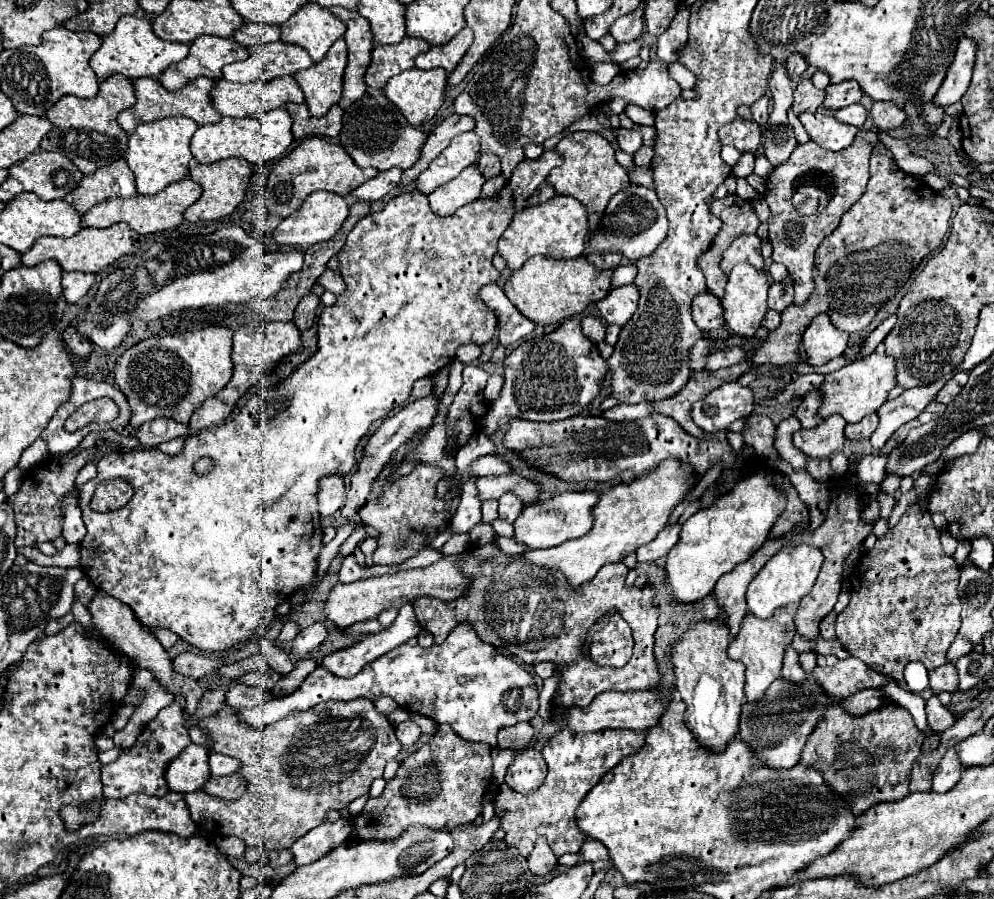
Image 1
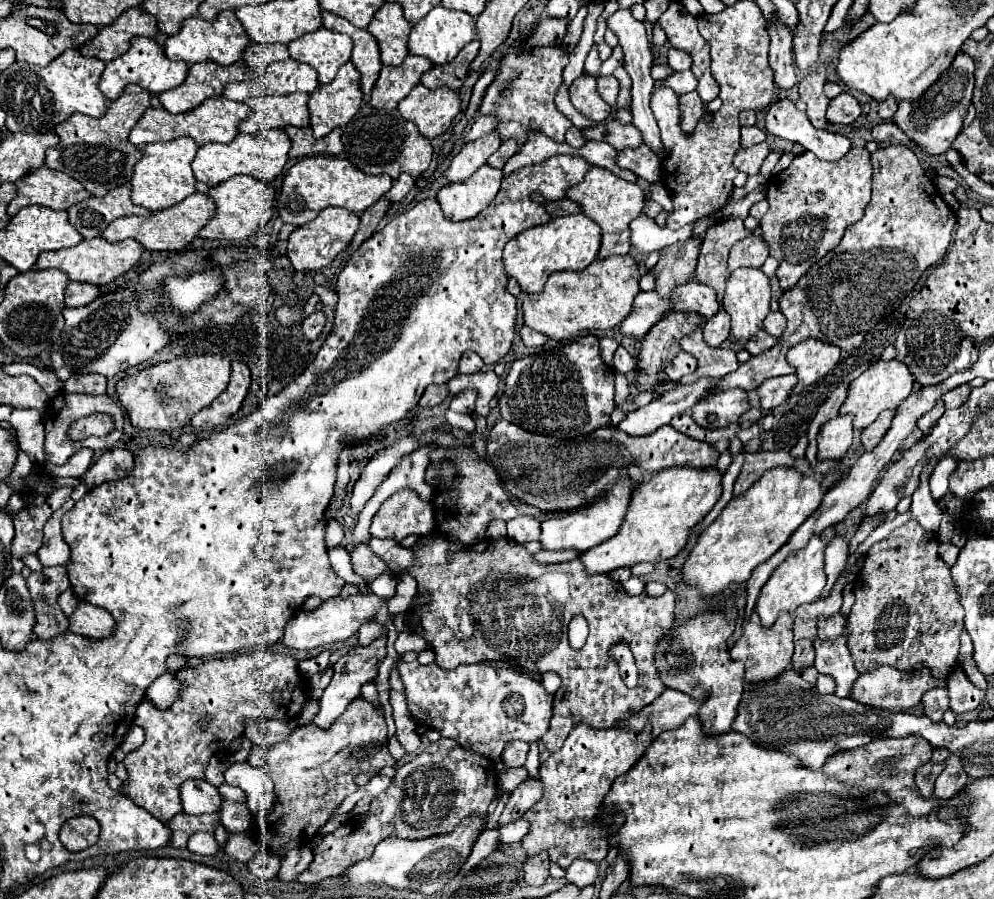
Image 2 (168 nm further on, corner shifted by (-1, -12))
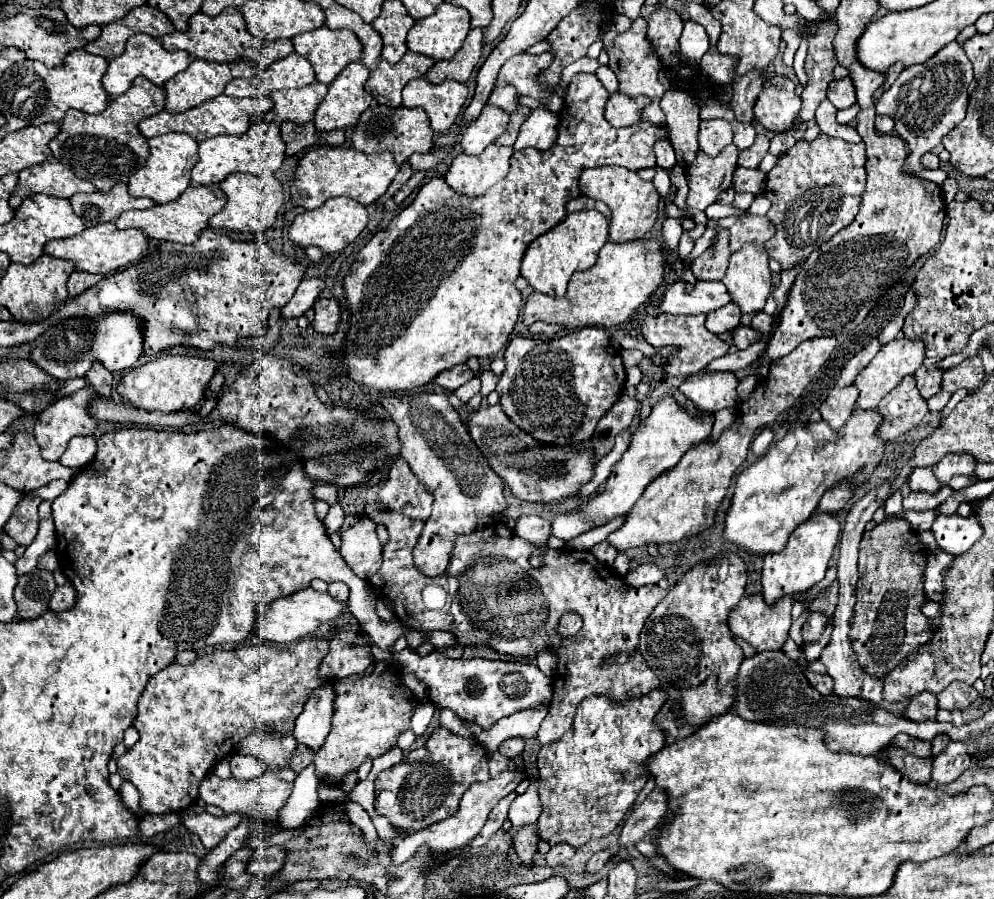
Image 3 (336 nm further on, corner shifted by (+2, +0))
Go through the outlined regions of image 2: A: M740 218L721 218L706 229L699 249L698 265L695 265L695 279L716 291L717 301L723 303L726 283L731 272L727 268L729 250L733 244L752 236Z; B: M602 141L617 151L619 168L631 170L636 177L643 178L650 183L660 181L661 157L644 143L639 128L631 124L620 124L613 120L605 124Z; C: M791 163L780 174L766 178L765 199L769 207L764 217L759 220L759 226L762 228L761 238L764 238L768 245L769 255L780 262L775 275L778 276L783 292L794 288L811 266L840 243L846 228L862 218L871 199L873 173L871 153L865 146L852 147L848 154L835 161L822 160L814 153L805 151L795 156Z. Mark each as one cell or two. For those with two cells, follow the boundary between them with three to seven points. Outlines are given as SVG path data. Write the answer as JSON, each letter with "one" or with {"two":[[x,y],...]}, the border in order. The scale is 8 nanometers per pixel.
{"A":"one","B":{"two":[[643,143],[635,148],[617,151]]},"C":"one"}

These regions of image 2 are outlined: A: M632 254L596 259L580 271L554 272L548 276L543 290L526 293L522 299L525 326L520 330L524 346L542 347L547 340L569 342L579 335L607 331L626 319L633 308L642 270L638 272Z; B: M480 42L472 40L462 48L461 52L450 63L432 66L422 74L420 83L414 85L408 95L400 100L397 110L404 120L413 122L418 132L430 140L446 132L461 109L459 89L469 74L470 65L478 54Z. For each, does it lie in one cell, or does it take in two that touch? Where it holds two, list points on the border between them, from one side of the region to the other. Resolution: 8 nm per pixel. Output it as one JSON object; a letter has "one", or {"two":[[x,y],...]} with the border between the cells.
{"A":{"two":[[525,326],[527,325],[543,333],[548,339]]},"B":{"two":[[420,83],[430,88],[446,85],[457,91]]}}

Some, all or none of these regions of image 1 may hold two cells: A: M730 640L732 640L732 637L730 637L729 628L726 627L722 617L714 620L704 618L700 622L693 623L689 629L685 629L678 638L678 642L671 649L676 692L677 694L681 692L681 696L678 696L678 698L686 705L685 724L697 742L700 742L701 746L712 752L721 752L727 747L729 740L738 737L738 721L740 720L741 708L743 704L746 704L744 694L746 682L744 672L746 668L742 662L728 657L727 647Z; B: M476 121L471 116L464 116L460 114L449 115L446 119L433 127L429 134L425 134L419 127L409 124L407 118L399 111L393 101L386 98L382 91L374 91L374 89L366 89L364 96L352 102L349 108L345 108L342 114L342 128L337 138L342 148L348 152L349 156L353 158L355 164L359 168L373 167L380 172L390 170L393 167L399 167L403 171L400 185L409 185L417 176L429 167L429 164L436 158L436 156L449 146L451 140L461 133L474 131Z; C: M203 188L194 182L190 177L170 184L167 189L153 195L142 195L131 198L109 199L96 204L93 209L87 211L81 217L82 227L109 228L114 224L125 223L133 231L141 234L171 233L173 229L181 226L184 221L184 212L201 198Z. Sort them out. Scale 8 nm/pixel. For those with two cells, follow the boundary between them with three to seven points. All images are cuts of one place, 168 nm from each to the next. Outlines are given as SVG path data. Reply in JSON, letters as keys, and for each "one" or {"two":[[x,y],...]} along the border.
{"A":"one","B":{"two":[[428,134],[420,148],[419,158],[411,167],[404,170]]},"C":"one"}

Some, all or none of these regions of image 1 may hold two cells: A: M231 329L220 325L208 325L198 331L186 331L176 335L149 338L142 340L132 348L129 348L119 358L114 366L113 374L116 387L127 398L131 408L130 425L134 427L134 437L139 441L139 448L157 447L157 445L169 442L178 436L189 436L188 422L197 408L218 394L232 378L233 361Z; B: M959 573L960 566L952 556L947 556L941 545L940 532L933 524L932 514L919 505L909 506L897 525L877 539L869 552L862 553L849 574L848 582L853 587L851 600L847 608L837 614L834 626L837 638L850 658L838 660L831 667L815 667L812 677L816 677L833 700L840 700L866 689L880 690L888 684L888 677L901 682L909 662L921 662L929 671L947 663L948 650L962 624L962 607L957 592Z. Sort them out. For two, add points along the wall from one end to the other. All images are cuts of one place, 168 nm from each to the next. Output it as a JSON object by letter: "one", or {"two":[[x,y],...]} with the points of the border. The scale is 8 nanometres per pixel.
{"A":{"two":[[187,424],[177,422],[168,417],[159,416],[145,421],[135,430]]},"B":{"two":[[850,657],[853,656],[861,659],[887,677]]}}

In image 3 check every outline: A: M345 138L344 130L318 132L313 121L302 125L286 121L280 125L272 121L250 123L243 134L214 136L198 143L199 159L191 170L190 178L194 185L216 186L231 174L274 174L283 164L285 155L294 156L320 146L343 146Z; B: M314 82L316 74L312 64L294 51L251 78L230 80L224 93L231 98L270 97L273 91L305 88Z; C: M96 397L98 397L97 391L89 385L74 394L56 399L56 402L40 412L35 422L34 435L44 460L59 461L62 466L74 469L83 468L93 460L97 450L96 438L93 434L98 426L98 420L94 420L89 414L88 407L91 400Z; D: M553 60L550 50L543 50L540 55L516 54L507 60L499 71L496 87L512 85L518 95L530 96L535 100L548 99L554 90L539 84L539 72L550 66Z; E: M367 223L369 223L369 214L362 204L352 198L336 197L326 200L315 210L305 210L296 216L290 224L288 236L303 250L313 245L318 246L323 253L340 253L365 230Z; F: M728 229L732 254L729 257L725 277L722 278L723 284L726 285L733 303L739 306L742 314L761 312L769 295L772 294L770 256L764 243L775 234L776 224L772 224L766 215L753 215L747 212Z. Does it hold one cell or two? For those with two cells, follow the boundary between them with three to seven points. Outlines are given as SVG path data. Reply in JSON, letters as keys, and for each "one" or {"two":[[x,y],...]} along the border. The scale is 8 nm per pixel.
{"A":{"two":[[280,125],[279,132],[285,147],[285,154]]},"B":"one","C":{"two":[[92,435],[78,435],[72,438],[58,458],[59,460]]},"D":"one","E":"one","F":{"two":[[763,244],[746,244],[732,252]]}}

